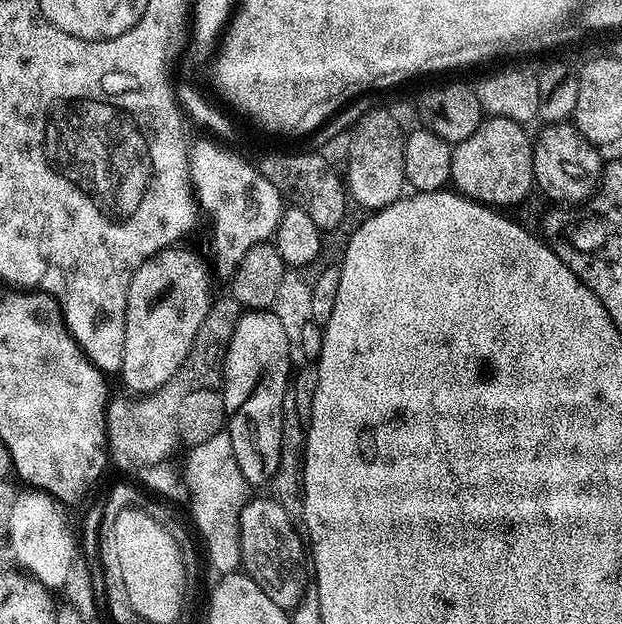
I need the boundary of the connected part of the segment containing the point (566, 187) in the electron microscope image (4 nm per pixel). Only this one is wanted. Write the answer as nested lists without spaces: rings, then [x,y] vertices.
[[[572,122],[551,123],[540,128],[542,131],[533,139],[533,182],[538,192],[542,191],[557,205],[580,205],[597,190],[603,170],[603,158],[596,146],[578,133]]]

